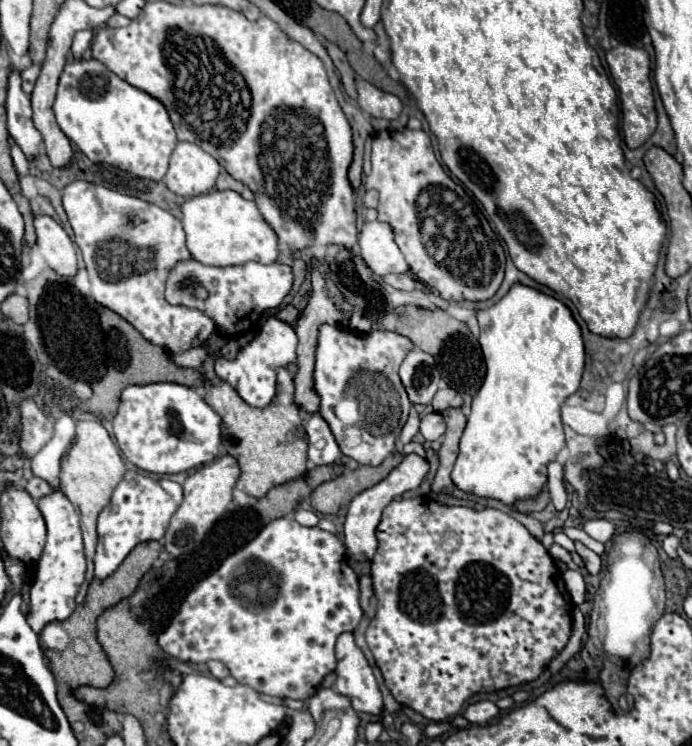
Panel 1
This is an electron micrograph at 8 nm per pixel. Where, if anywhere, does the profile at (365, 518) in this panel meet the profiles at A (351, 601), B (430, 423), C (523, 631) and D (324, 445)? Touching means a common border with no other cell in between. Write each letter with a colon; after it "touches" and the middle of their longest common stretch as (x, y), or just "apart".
A: touches (344, 545)
B: apart
C: touches (378, 525)
D: apart

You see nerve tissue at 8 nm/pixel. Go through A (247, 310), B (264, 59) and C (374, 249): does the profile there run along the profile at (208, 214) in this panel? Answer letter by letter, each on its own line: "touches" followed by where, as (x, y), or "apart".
A: touches (232, 265)
B: touches (267, 223)
C: apart

